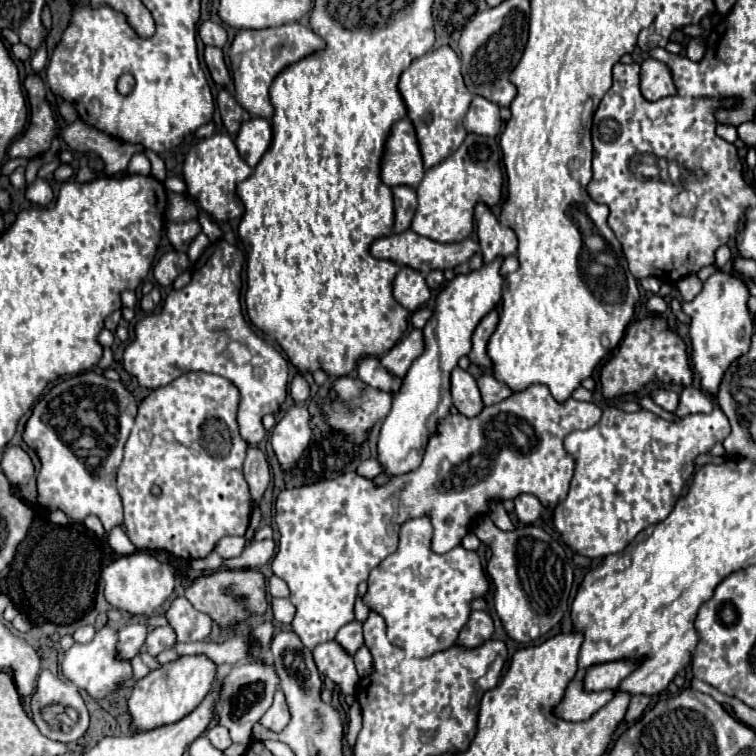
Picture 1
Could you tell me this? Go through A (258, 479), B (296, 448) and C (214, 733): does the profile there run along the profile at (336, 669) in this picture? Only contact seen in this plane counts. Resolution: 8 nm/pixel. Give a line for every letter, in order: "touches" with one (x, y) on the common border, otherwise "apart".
A: apart
B: apart
C: apart

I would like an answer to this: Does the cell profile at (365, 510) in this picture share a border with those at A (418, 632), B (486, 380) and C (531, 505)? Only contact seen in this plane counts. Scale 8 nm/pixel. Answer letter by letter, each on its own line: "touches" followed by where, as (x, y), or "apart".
A: touches (398, 541)
B: touches (501, 401)
C: touches (531, 494)

